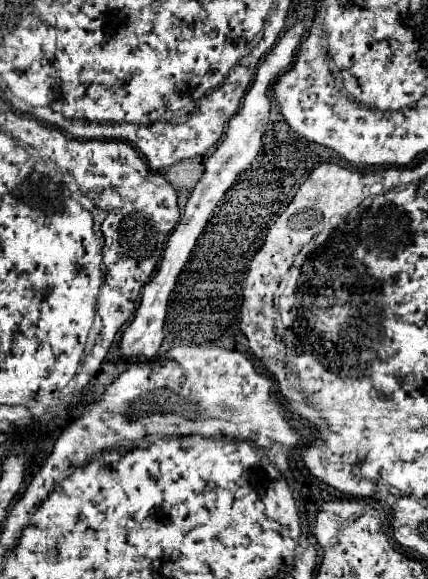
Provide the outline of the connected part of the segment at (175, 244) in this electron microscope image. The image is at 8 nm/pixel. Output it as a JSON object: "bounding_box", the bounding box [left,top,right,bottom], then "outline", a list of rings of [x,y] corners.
{"bounding_box":[119,21,305,359],"outline":[[[297,21],[291,29],[285,31],[285,35],[279,39],[279,43],[271,49],[269,59],[265,57],[263,65],[259,65],[257,77],[253,81],[253,87],[245,95],[243,109],[229,121],[229,129],[225,133],[225,139],[219,143],[215,153],[207,159],[205,173],[199,179],[199,183],[195,185],[195,189],[193,189],[193,193],[191,193],[191,197],[189,197],[189,201],[185,205],[185,211],[181,215],[181,221],[177,225],[177,229],[167,239],[167,247],[165,247],[163,259],[159,263],[159,269],[153,275],[153,279],[143,287],[139,309],[137,309],[131,325],[125,329],[121,345],[119,345],[123,357],[127,357],[127,359],[139,359],[139,357],[153,359],[155,353],[159,351],[159,345],[161,345],[161,341],[165,337],[163,321],[165,321],[165,315],[167,315],[169,295],[175,289],[177,277],[183,271],[183,267],[185,267],[185,263],[187,263],[187,259],[189,259],[189,255],[191,255],[191,251],[193,251],[193,247],[197,243],[197,237],[203,233],[203,229],[205,229],[213,209],[217,207],[217,203],[225,197],[227,189],[235,183],[239,173],[243,173],[255,161],[255,157],[259,155],[259,151],[261,151],[261,137],[265,133],[265,127],[267,127],[267,121],[269,121],[269,111],[271,111],[271,87],[279,79],[279,75],[293,63],[295,49],[301,43],[303,33],[305,33],[305,21]]]}

